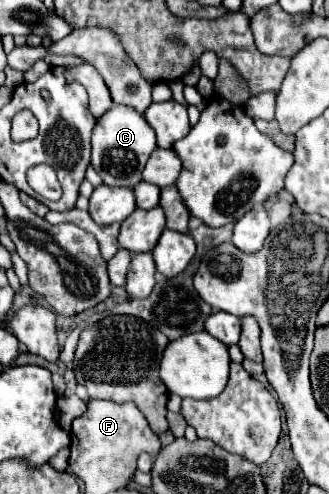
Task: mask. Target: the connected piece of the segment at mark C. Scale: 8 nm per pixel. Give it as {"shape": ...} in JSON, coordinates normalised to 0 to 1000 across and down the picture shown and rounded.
{"shape":[[[340,215],[292,243],[280,263],[280,336],[328,377],[407,381],[432,364],[438,332],[468,300],[468,263],[444,251],[438,235],[395,215]]]}

